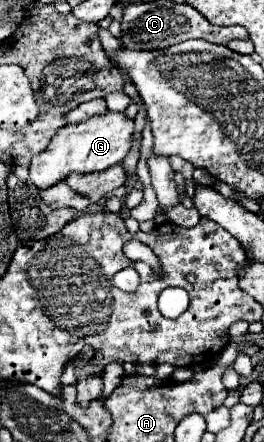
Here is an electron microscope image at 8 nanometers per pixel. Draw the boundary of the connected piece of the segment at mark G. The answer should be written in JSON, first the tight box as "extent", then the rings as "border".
{"extent":[30,111,134,189],"border":[[[108,111],[108,115],[96,115],[92,119],[80,123],[66,123],[48,143],[48,147],[36,155],[30,163],[30,181],[38,189],[52,187],[64,181],[70,173],[94,173],[104,171],[128,155],[132,147],[132,131],[134,121],[128,119],[124,113]]]}

